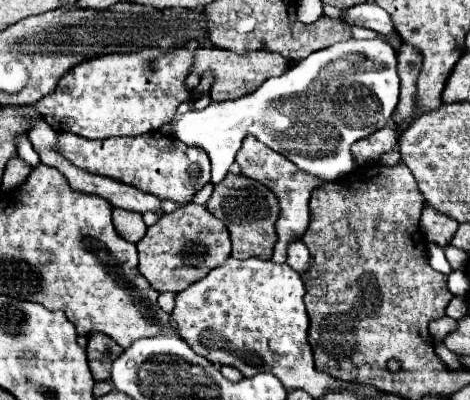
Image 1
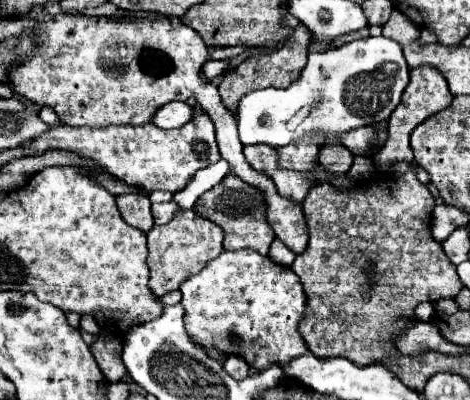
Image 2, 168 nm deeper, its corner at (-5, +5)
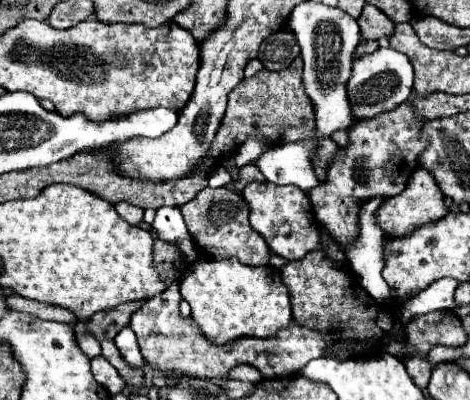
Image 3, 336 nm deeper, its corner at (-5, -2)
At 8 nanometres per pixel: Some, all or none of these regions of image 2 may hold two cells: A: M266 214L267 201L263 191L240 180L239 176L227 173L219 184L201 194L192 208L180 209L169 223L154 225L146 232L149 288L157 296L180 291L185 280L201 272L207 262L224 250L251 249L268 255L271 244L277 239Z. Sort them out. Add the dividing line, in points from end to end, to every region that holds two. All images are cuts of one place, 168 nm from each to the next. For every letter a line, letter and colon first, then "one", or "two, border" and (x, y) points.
A: two, border (192, 206), (196, 211), (214, 221), (224, 231), (222, 241), (224, 249)

